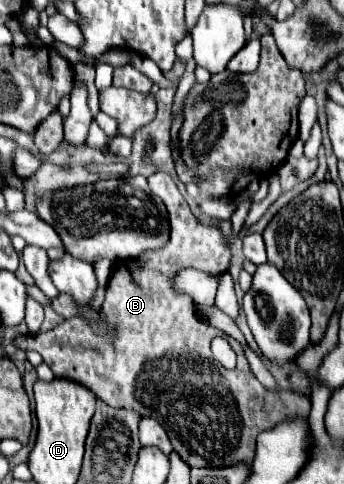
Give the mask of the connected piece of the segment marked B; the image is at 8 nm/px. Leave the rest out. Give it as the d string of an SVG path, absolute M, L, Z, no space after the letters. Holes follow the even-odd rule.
M166 173L152 175L148 179L148 185L154 195L162 197L168 209L170 239L166 247L160 247L156 251L146 251L136 259L124 259L120 267L114 269L104 299L104 319L110 327L114 327L114 335L104 339L104 335L92 331L88 321L74 317L54 327L52 331L40 333L38 337L18 337L16 345L24 351L26 349L38 351L56 377L72 379L84 385L106 405L116 409L134 409L142 417L154 417L162 427L166 425L166 433L172 441L174 451L190 467L226 467L228 463L236 463L240 459L252 463L252 455L256 449L256 435L280 423L284 417L294 417L294 415L306 417L310 413L310 403L308 399L284 389L280 391L264 389L254 377L254 373L250 371L250 365L244 357L240 343L230 335L222 333L220 329L200 321L192 297L174 291L172 279L182 269L192 267L208 275L226 273L232 257L230 243L218 227L204 225L194 217L194 213L190 211L188 203L180 195L170 175ZM214 337L224 337L230 343L230 347L238 353L238 367L234 371L224 369L212 357L210 341Z

